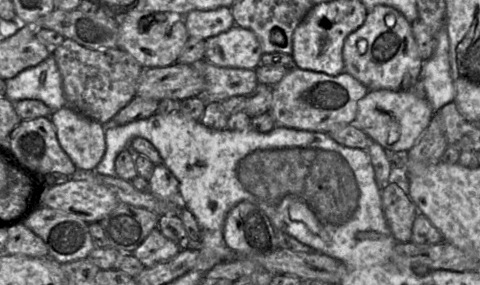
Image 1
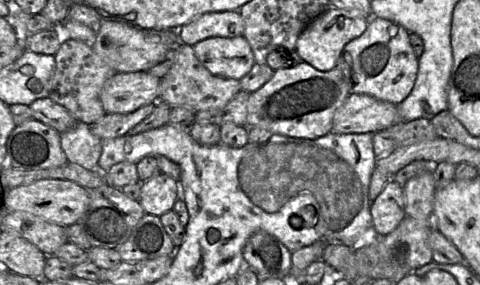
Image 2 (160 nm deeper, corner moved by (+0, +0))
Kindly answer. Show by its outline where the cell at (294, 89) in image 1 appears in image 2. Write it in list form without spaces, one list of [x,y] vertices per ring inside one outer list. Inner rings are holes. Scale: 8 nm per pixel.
[[[302,61],[295,67],[274,71],[267,83],[250,93],[246,127],[257,126],[273,134],[316,139],[332,131],[334,114],[349,94],[349,85],[338,68],[320,71]]]

